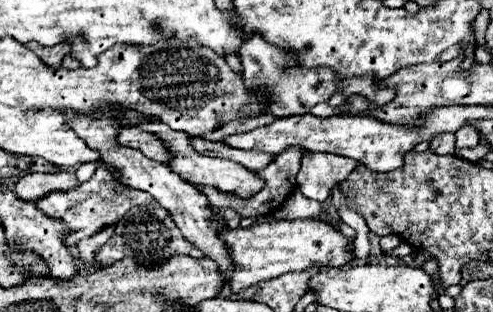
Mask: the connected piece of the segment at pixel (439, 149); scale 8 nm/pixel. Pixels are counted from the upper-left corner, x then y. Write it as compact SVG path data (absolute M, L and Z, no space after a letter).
M439 133L435 139L429 141L429 149L437 155L451 155L455 153L455 135L453 133Z

